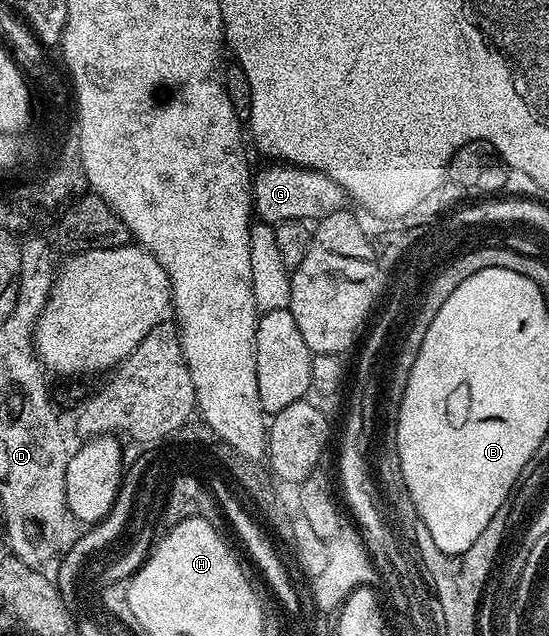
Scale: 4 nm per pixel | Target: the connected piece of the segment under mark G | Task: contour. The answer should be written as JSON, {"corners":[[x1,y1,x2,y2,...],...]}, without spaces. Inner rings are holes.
{"corners":[[268,164,264,171,255,175,252,183,252,201,254,214,261,222,277,224,288,220,319,220,326,214,332,214,345,205,346,195,341,186,330,176,326,176,317,170,304,170,301,166,289,166,287,164]]}

